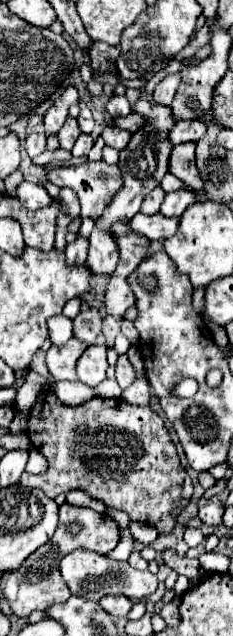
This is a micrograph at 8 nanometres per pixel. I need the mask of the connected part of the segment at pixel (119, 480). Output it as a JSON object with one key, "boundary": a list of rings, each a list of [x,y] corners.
{"boundary":[[[46,389],[30,409],[26,433],[32,445],[48,459],[48,469],[42,475],[24,472],[20,483],[42,489],[50,499],[80,489],[100,499],[106,507],[126,511],[132,521],[154,525],[158,533],[170,533],[176,517],[192,497],[192,479],[180,465],[164,419],[154,415],[150,407],[142,409],[122,399],[102,397],[66,407]]]}

